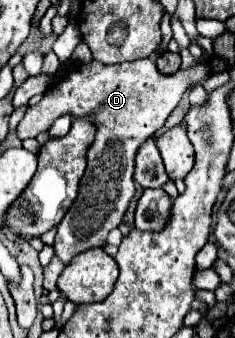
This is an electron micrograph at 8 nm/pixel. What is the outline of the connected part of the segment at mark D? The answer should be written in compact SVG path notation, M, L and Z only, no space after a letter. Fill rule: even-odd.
M152 57L120 65L102 65L98 61L90 61L70 67L62 79L44 93L38 105L28 107L16 129L16 135L22 141L48 131L54 119L66 113L74 117L94 113L94 123L98 127L96 139L88 151L88 167L80 181L80 193L60 221L54 239L54 253L64 265L94 245L102 247L106 243L106 235L122 223L136 191L132 173L138 147L158 129L162 129L166 117L182 99L182 93L200 81L208 71L210 69L204 59L196 61L190 69L180 69L172 75L158 73Z

